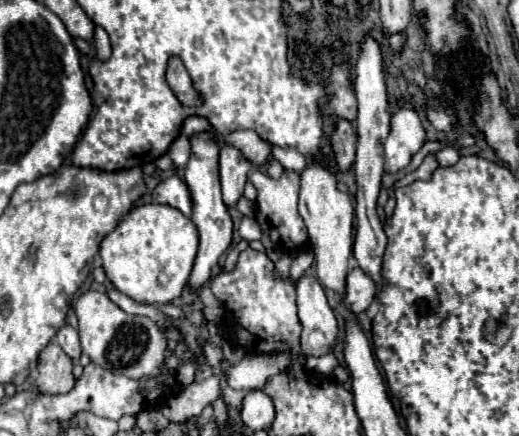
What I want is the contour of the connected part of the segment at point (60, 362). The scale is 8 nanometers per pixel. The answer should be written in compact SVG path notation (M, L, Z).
M50 342L40 352L38 372L36 386L42 394L68 394L74 388L72 360L56 342Z

